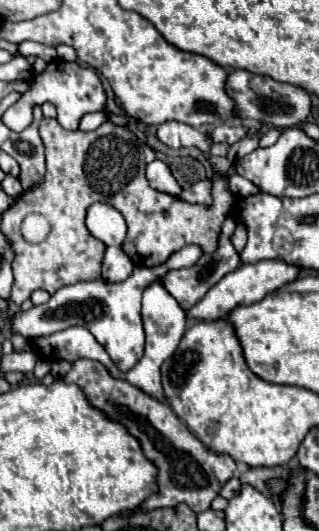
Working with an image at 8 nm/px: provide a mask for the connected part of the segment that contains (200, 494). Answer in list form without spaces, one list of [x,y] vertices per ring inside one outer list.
[[[74,360],[70,372],[62,380],[66,384],[78,384],[94,408],[98,408],[106,418],[122,424],[138,440],[144,456],[158,468],[158,490],[140,504],[140,512],[152,512],[156,508],[170,508],[178,504],[186,504],[196,514],[204,512],[218,496],[222,484],[234,476],[238,466],[232,458],[206,450],[168,404],[142,392],[126,380],[112,378],[104,364],[98,364],[96,360]]]

